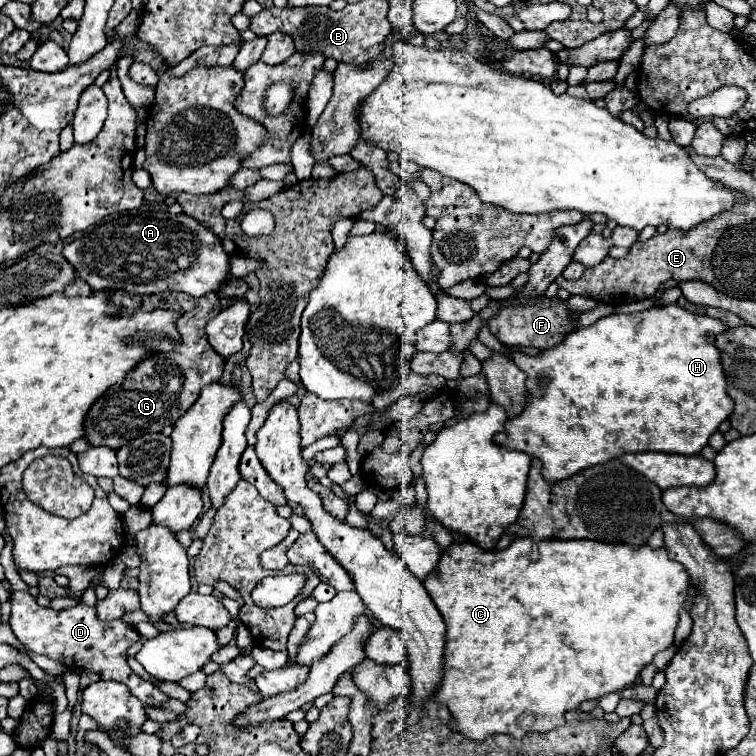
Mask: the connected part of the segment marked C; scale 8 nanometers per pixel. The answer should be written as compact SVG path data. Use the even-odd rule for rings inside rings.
M516 539L510 547L502 551L484 551L478 545L466 541L466 543L454 543L450 545L436 567L432 571L432 577L424 581L426 591L430 593L432 601L436 603L444 623L446 623L446 649L444 649L444 679L440 685L440 691L436 691L436 701L446 703L452 713L452 729L464 733L470 739L482 741L496 733L514 735L516 739L524 737L528 731L546 733L560 725L564 725L564 713L576 709L582 701L598 699L612 691L622 691L624 687L636 685L640 671L652 663L654 655L658 651L668 649L674 643L674 631L678 627L678 617L682 607L686 605L686 595L690 595L692 581L688 577L688 571L678 561L672 561L668 557L666 545L660 549L652 549L648 543L644 545L626 545L626 543L602 543L592 539L544 539L536 543L538 557L532 559L530 555L520 555L520 539Z

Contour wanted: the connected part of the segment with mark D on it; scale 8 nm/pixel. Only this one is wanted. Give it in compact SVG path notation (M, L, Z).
M10 591L10 605L12 605L10 627L14 629L18 641L24 643L24 647L30 649L32 653L44 653L46 657L60 661L68 669L94 671L104 681L108 679L122 681L146 707L154 709L170 699L164 691L160 691L158 685L144 681L128 667L126 663L128 647L140 641L140 635L134 627L130 627L122 619L100 621L96 617L96 609L82 601L70 609L60 609L60 611L52 607L40 607L28 591Z

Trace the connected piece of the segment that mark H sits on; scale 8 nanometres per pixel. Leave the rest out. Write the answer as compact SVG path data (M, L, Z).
M664 305L664 307L650 307L646 311L638 311L638 313L630 313L630 315L608 315L598 319L594 325L586 327L586 329L576 329L572 333L568 333L568 337L556 345L554 349L542 351L540 355L524 355L520 351L512 351L510 357L512 361L516 361L516 365L526 373L526 389L530 393L530 401L524 407L524 411L516 417L516 419L508 419L506 427L500 435L494 437L494 441L506 449L516 449L516 451L524 451L532 457L538 457L542 461L542 475L546 481L556 483L560 479L568 479L572 475L576 475L582 469L588 469L592 465L600 465L606 461L612 461L624 453L638 453L638 451L662 451L662 453L676 453L676 455L698 455L706 445L710 435L720 427L722 421L726 421L734 409L734 401L728 397L726 391L726 377L724 377L724 369L722 369L722 353L720 349L708 341L708 335L714 333L724 333L728 329L728 325L720 319L708 317L708 315L694 315L678 305Z

